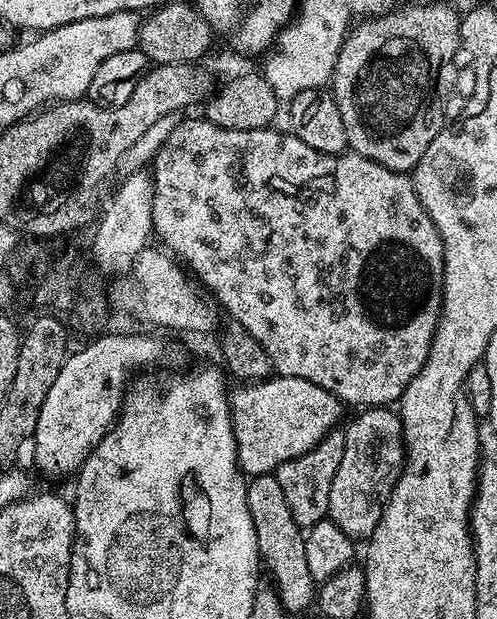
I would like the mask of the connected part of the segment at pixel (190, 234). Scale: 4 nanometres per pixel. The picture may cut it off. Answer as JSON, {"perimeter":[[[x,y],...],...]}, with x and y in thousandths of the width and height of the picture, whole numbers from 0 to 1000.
{"perimeter":[[[414,191],[366,192],[364,200],[344,210],[344,223],[336,223],[304,263],[304,346],[314,386],[324,386],[322,393],[358,422],[376,428],[378,438],[419,467],[425,478],[429,470],[427,483],[447,499],[453,496],[469,509],[463,512],[491,527],[497,540],[505,540],[505,546],[513,546],[521,559],[529,559],[537,578],[545,578],[551,596],[563,606],[618,611],[618,617],[634,617],[634,624],[674,637],[698,656],[726,653],[728,661],[738,661],[797,654],[811,630],[819,630],[827,611],[835,611],[851,585],[859,585],[859,572],[867,565],[871,541],[887,512],[895,418],[883,372],[875,372],[875,359],[867,359],[859,339],[851,339],[831,305],[829,289],[817,279],[779,275],[779,268],[746,255],[730,255],[708,242],[696,242],[682,252],[626,242],[626,236],[618,236],[618,229],[602,229],[588,212],[555,213],[553,208],[555,205],[543,204],[521,210],[465,210],[429,202]]]}

